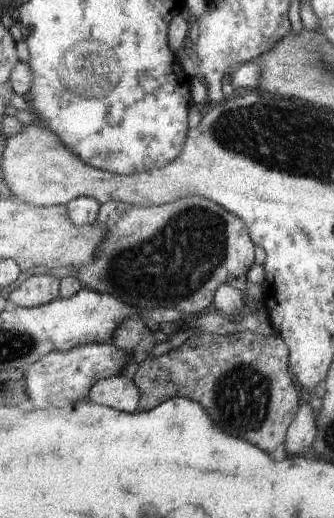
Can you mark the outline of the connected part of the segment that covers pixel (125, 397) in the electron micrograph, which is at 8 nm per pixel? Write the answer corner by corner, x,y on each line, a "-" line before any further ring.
124,373
100,379
89,390
88,400
102,406
132,413
138,411
139,390

